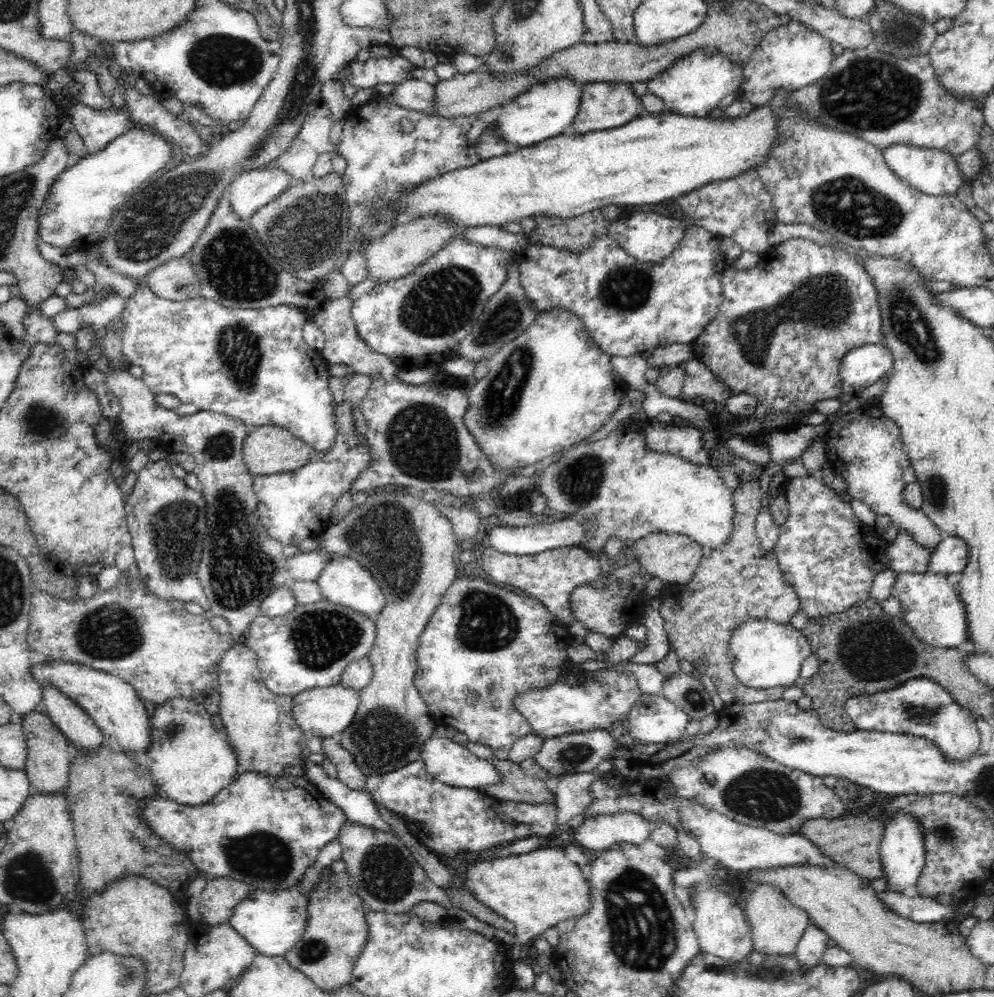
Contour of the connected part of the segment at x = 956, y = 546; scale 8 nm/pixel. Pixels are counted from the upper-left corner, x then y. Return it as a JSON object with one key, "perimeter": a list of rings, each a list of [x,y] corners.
{"perimeter":[[[948,535],[941,539],[929,558],[929,572],[948,577],[961,573],[968,562],[970,550],[959,537]]]}

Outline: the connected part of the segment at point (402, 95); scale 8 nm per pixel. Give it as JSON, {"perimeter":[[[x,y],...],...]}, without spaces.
{"perimeter":[[[412,78],[395,85],[393,99],[398,106],[406,109],[433,114],[434,95],[434,84]]]}

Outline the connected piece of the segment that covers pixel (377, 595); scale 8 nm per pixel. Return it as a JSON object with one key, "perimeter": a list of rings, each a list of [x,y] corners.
{"perimeter":[[[332,556],[316,581],[324,599],[334,604],[352,608],[370,618],[378,616],[384,610],[384,606],[386,606],[384,592],[382,592],[372,573],[366,570],[359,562],[356,562],[356,559],[349,556]]]}

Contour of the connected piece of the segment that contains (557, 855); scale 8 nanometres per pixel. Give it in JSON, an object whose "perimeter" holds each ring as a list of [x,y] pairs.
{"perimeter":[[[562,847],[538,848],[528,854],[508,856],[508,858],[496,857],[496,860],[490,860],[484,856],[483,860],[478,858],[474,860],[473,864],[467,865],[460,880],[467,890],[476,897],[478,903],[488,906],[488,909],[513,923],[518,938],[515,938],[516,948],[508,953],[508,956],[514,954],[512,958],[522,959],[520,946],[532,943],[545,930],[557,927],[559,923],[586,915],[592,905],[592,899],[590,899],[592,895],[588,890],[590,882],[582,877],[582,872],[578,870],[576,863],[566,860]]]}

